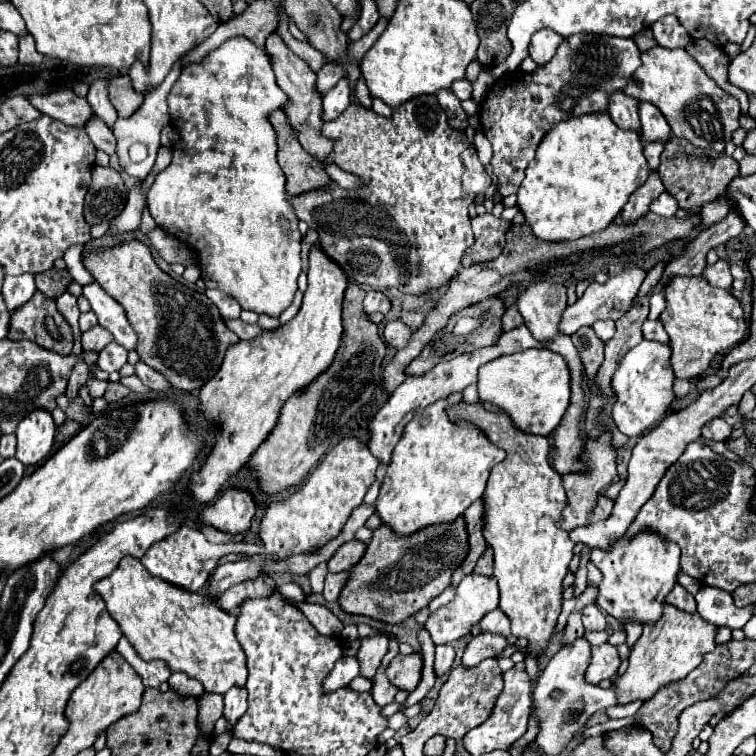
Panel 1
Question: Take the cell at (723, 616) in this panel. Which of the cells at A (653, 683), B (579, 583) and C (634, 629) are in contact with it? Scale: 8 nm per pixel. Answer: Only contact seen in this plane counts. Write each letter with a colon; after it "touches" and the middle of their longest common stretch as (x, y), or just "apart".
A: touches (705, 619)
B: apart
C: apart

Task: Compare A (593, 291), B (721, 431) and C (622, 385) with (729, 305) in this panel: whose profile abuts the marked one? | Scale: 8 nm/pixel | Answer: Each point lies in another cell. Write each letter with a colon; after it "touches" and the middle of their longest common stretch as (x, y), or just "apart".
A: apart
B: apart
C: touches (670, 360)

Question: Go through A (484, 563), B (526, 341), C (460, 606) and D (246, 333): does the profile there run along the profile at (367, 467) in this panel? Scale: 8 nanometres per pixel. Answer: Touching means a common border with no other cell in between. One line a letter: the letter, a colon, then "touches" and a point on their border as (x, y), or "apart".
A: apart
B: touches (372, 453)
C: apart
D: apart

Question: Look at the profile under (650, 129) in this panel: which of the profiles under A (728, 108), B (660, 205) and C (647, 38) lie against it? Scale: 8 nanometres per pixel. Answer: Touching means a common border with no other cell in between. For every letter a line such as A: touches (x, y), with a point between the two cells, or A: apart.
A: touches (660, 113)
B: apart
C: apart

